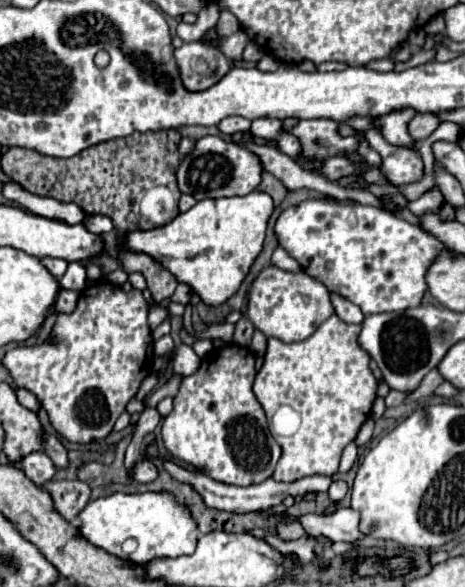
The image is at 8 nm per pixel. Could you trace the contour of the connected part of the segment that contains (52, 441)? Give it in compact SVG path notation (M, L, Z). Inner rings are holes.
M46 436L44 438L44 452L52 458L52 462L58 468L68 468L68 450L58 442L56 436Z

